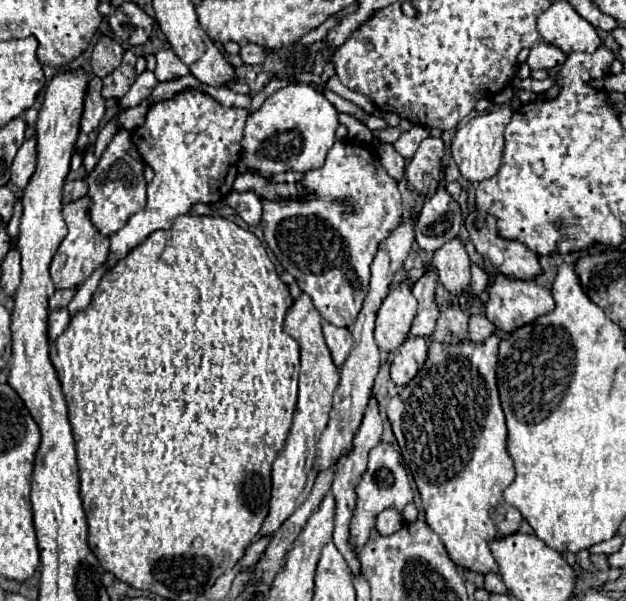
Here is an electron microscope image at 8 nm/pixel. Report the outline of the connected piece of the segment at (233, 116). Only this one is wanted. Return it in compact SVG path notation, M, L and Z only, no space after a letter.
M187 89L171 99L149 107L145 123L131 131L131 141L143 161L153 167L155 177L147 185L147 205L135 213L123 229L111 237L111 255L107 267L113 267L133 247L145 241L157 229L169 229L179 215L189 213L195 203L215 203L223 199L237 177L241 137L247 109L223 107L211 95L199 89Z

